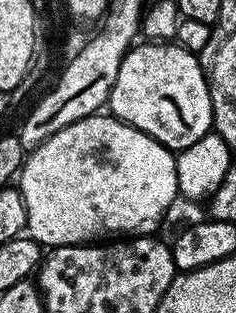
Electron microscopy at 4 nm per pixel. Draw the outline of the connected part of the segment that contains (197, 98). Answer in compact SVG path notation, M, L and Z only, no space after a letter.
M141 43L133 44L128 54L122 59L122 67L118 67L118 79L114 79L114 87L108 96L107 108L111 116L117 117L119 121L124 121L128 125L133 125L135 129L141 129L146 135L150 135L158 143L162 143L168 149L179 151L198 143L213 128L212 123L212 97L208 94L208 81L204 77L204 68L200 66L199 56L190 51L186 51L178 43Z

